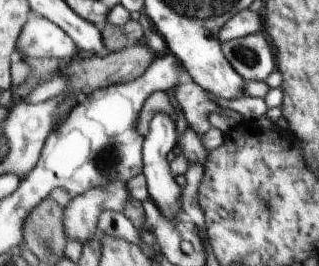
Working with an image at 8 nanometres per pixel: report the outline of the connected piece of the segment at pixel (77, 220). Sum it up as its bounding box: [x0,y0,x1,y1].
[64,179,130,244]

